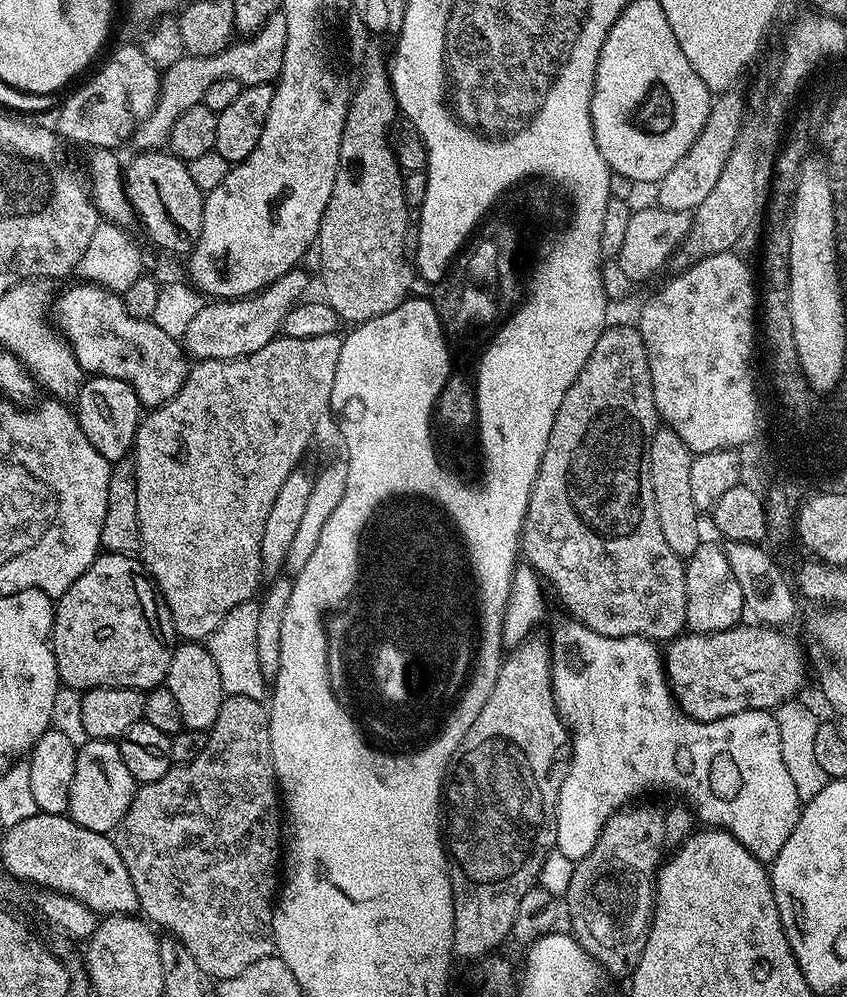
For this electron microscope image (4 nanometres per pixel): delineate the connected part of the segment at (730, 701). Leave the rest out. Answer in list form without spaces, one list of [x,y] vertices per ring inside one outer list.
[[[745,623],[743,626],[735,628],[727,628],[721,632],[694,632],[689,631],[687,634],[681,634],[667,645],[666,651],[663,653],[662,661],[664,671],[668,678],[668,683],[672,686],[672,694],[676,698],[680,709],[688,716],[694,717],[696,720],[717,720],[718,718],[726,718],[733,716],[739,712],[745,712],[751,708],[759,708],[761,710],[775,710],[784,703],[785,700],[791,700],[797,695],[796,691],[804,684],[804,660],[800,657],[800,648],[787,636],[787,631],[781,630],[776,626],[761,626],[759,623]]]

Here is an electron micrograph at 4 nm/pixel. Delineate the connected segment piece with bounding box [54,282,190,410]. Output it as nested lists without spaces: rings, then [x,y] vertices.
[[[79,283],[73,288],[66,289],[60,297],[58,295],[55,297],[54,324],[59,335],[67,341],[68,347],[71,348],[84,372],[93,376],[118,378],[126,382],[132,387],[134,394],[138,394],[141,405],[148,410],[159,408],[161,404],[174,398],[174,394],[182,390],[190,371],[190,360],[181,341],[166,334],[166,330],[162,330],[162,326],[158,326],[151,318],[130,314],[124,305],[123,295],[112,292],[100,284]]]

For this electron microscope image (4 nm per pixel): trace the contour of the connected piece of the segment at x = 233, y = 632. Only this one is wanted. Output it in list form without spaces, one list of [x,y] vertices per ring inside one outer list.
[[[255,599],[242,602],[234,606],[222,618],[222,622],[212,631],[212,635],[207,637],[206,647],[210,658],[218,666],[218,674],[222,677],[222,686],[229,696],[241,696],[242,698],[254,698],[263,701],[269,695],[269,685],[262,674],[262,666],[258,664],[258,610],[259,603]]]

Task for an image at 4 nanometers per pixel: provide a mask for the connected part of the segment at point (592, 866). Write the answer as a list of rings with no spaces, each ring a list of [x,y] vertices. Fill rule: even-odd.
[[[636,802],[631,806],[625,806],[619,812],[615,812],[610,819],[604,824],[602,834],[598,838],[598,842],[594,846],[594,850],[590,854],[586,854],[586,858],[582,858],[573,870],[573,876],[570,878],[570,884],[566,893],[568,900],[568,912],[572,915],[572,928],[570,927],[571,935],[575,936],[576,941],[590,953],[596,961],[604,967],[604,971],[613,978],[631,977],[635,972],[638,962],[642,958],[642,950],[646,950],[646,942],[648,941],[648,930],[652,927],[652,913],[654,911],[654,873],[661,867],[662,856],[660,860],[660,852],[665,851],[663,844],[663,820],[664,812],[659,808],[651,808],[648,804],[640,804],[644,802]]]

